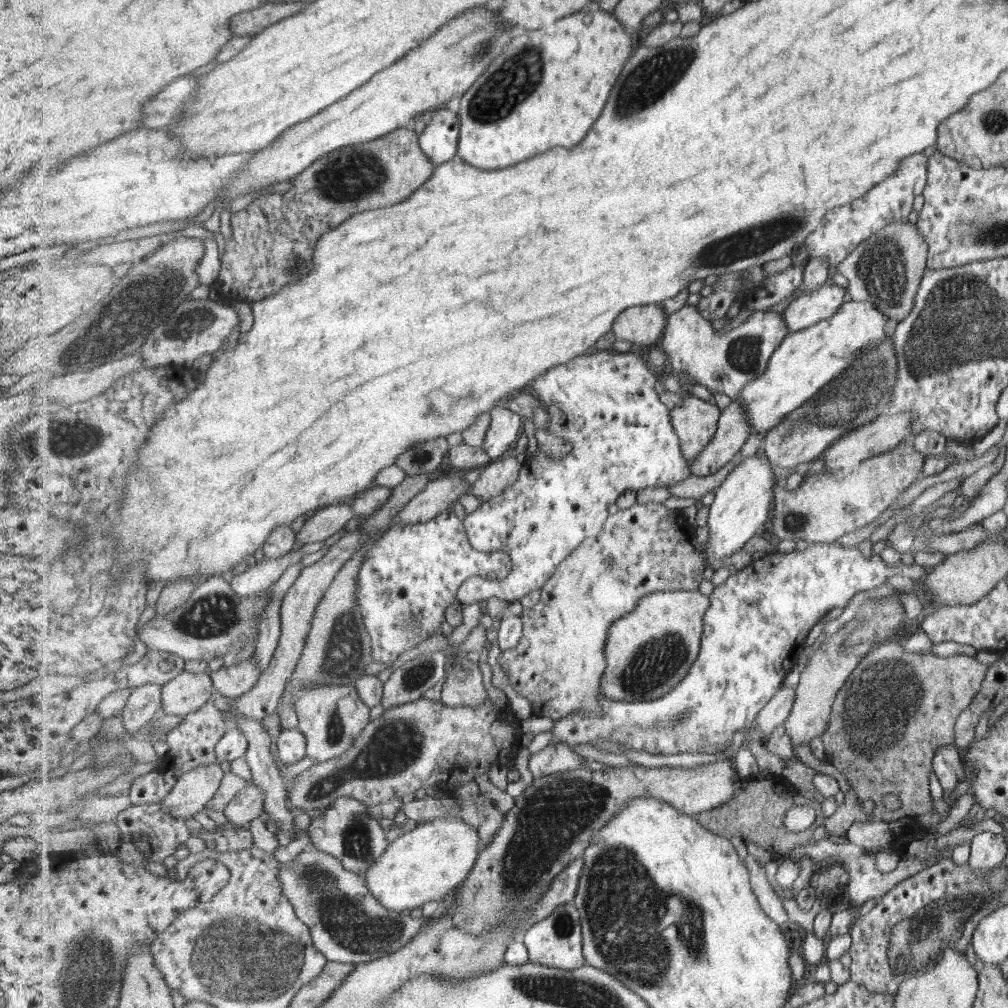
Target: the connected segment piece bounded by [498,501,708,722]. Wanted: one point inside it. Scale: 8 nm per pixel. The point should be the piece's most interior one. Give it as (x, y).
(561, 659)

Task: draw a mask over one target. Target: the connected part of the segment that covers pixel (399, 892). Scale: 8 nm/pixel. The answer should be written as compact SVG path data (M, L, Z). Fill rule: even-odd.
M435 818L416 824L410 831L404 831L389 843L389 848L369 869L367 869L366 886L369 892L392 911L407 911L413 908L422 908L423 904L435 900L443 901L455 887L460 887L474 870L475 863L481 856L481 841L479 828L459 818Z

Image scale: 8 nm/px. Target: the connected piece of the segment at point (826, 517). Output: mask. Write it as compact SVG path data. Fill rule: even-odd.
M907 436L893 449L873 456L871 460L865 460L859 470L847 474L849 482L853 480L853 486L847 486L847 478L839 480L833 474L821 476L819 472L819 476L813 475L813 478L792 491L775 488L777 506L772 522L775 541L804 540L809 546L815 543L835 543L837 538L875 522L895 502L899 493L918 479L919 472L922 472L923 458L924 454L913 448L912 436ZM831 480L839 482L841 486L831 486Z

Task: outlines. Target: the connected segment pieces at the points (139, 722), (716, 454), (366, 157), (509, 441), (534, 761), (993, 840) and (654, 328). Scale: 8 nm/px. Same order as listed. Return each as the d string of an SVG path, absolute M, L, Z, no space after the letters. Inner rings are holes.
M147 684L147 686L135 687L120 712L124 718L126 730L131 734L141 734L145 726L157 719L162 705L163 686Z
M732 399L723 409L718 431L715 432L711 444L707 445L695 460L689 460L693 474L701 477L715 474L719 468L723 468L739 454L749 436L751 423L747 417L747 409L743 407L741 399Z
M401 127L377 140L363 144L355 144L355 146L346 146L325 156L321 157L317 162L314 162L307 170L304 170L294 179L294 184L291 189L291 202L295 204L295 214L297 220L293 220L293 224L297 224L297 232L289 232L291 236L295 236L295 250L299 254L293 254L291 260L283 260L279 264L281 274L287 272L287 276L271 276L271 284L247 284L251 296L251 302L259 302L265 300L275 293L286 287L287 283L299 281L299 278L307 275L310 268L314 268L314 248L318 245L318 241L322 239L331 229L335 229L347 222L347 219L361 212L375 210L378 208L390 207L391 205L399 204L405 199L411 198L415 191L419 190L431 176L434 175L435 163L431 161L427 153L423 151L420 145L420 135L415 134L411 127Z
M495 407L490 413L492 422L483 447L493 460L497 460L512 450L519 438L523 420L519 414L511 412L509 407Z
M568 744L547 745L542 752L532 755L528 768L534 778L551 775L559 772L573 771L583 767L586 759Z
M981 831L971 838L969 842L971 851L968 857L968 866L983 871L999 865L1005 857L1004 839L999 834L993 832Z
M647 305L627 309L615 320L612 332L618 346L625 342L636 345L654 344L666 331L668 315L660 305Z

